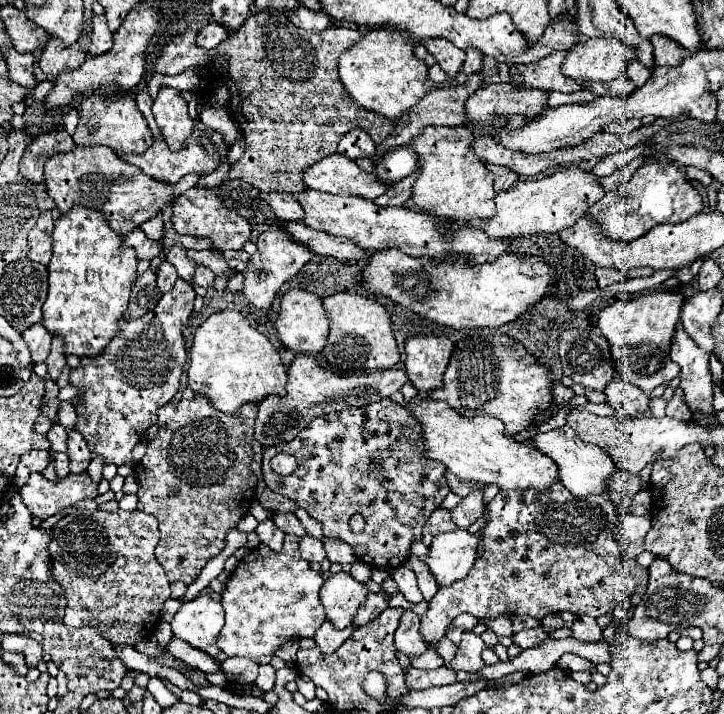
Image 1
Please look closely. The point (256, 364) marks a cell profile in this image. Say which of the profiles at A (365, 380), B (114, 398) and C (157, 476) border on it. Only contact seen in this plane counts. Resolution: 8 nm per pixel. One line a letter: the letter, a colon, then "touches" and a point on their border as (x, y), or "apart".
A: touches (278, 394)
B: touches (187, 360)
C: touches (219, 409)

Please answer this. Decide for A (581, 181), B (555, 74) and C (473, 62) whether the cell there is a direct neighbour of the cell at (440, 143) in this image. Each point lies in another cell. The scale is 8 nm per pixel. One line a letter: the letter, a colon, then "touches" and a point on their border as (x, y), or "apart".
A: touches (486, 217)
B: apart
C: apart

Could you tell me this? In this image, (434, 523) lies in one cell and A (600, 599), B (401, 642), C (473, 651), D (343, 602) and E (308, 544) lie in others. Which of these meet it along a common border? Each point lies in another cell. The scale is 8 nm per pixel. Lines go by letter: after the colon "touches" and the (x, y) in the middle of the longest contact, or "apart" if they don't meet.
A: apart
B: apart
C: apart
D: apart
E: apart

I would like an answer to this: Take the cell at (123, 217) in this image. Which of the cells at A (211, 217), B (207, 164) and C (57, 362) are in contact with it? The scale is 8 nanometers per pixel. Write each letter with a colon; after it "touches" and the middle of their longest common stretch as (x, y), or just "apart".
A: touches (183, 193)
B: touches (149, 175)
C: apart

